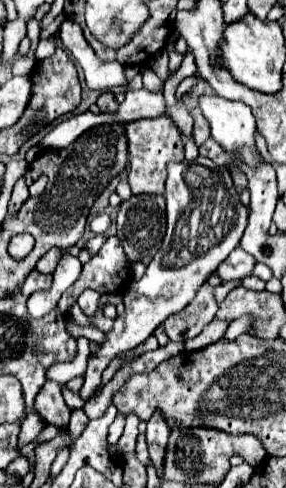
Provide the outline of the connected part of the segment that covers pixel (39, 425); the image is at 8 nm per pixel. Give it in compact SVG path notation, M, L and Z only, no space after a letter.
M30 413L24 423L22 423L22 433L20 433L20 447L28 445L32 439L36 439L44 431L46 423L38 413Z

